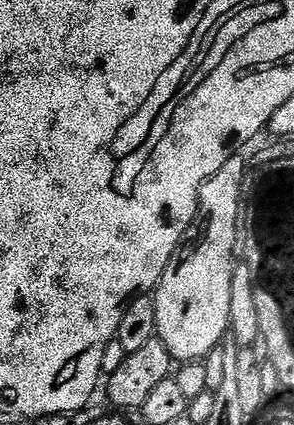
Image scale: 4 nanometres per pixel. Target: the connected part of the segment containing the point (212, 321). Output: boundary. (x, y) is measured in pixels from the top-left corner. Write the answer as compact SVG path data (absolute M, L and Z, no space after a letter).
M235 155L203 183L198 192L198 210L190 230L168 263L164 275L158 281L158 288L152 296L156 307L157 340L168 347L175 362L202 361L211 351L223 344L230 328L230 308L232 307L232 275L236 258L234 248L238 245L238 216L242 213L242 180L246 177L246 165L241 156Z

